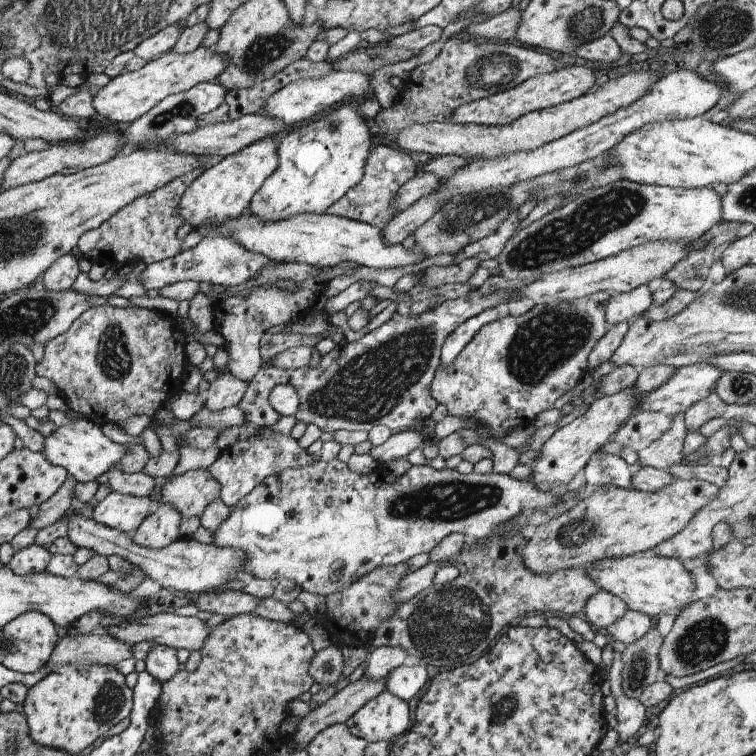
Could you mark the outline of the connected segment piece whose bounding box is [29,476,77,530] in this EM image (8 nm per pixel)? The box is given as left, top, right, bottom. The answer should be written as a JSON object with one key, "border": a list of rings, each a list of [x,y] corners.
{"border":[[[73,476],[66,478],[64,484],[46,502],[39,505],[38,516],[31,521],[30,527],[45,529],[65,515],[71,509],[76,484],[77,480]]]}

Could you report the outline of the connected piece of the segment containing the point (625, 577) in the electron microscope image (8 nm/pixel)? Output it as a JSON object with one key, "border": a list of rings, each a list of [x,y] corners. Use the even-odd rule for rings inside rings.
{"border":[[[636,553],[627,557],[600,559],[586,566],[587,574],[600,589],[623,600],[630,610],[641,612],[658,619],[660,612],[672,608],[684,608],[690,603],[690,596],[695,590],[695,582],[674,557],[662,557],[656,554]]]}

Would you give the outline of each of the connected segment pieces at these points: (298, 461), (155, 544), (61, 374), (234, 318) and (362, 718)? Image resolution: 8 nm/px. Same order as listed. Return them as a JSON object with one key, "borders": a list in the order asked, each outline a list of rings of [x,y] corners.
{"borders":[[[[278,435],[273,439],[248,439],[221,451],[218,459],[208,467],[210,474],[220,483],[220,498],[231,508],[260,484],[267,476],[286,469],[300,468],[320,460],[319,454],[310,455],[290,436]]],[[[161,504],[156,512],[142,521],[131,539],[137,545],[160,550],[182,538],[180,524],[183,521],[183,516],[173,504]]],[[[108,303],[85,310],[62,334],[46,342],[42,361],[35,364],[35,371],[56,385],[71,410],[93,422],[119,424],[136,414],[153,417],[166,401],[178,396],[188,364],[186,341],[185,334],[169,315],[156,309],[119,308]]],[[[342,261],[339,265],[324,267],[318,276],[310,276],[299,282],[293,281],[296,290],[279,288],[276,285],[256,287],[248,296],[231,295],[227,299],[216,301],[213,307],[215,330],[225,338],[229,371],[238,379],[250,382],[263,367],[259,346],[266,330],[304,319],[315,306],[314,296],[324,295],[332,278],[351,275],[359,267],[359,264]]],[[[386,689],[376,698],[364,703],[345,723],[353,735],[365,738],[368,743],[391,742],[394,737],[404,734],[410,728],[410,706]]]]}

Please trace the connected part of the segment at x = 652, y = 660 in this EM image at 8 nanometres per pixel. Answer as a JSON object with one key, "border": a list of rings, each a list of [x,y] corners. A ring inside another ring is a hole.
{"border":[[[656,623],[649,631],[646,631],[644,636],[638,637],[634,642],[626,645],[621,657],[624,663],[622,669],[622,690],[627,697],[639,698],[642,691],[653,682],[656,682],[656,674],[659,667],[659,652],[663,638],[656,629]]]}

